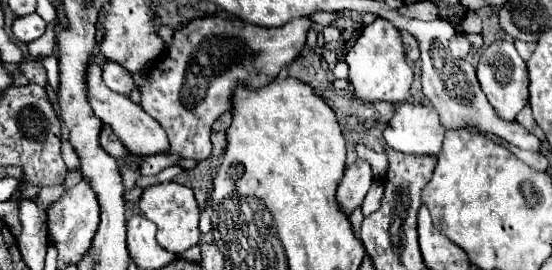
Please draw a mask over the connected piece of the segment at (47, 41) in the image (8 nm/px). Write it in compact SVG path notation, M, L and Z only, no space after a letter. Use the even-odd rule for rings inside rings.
M48 26L46 34L34 42L28 44L30 48L30 56L34 58L42 58L42 56L48 56L48 54L56 54L56 40L54 40L54 26Z

